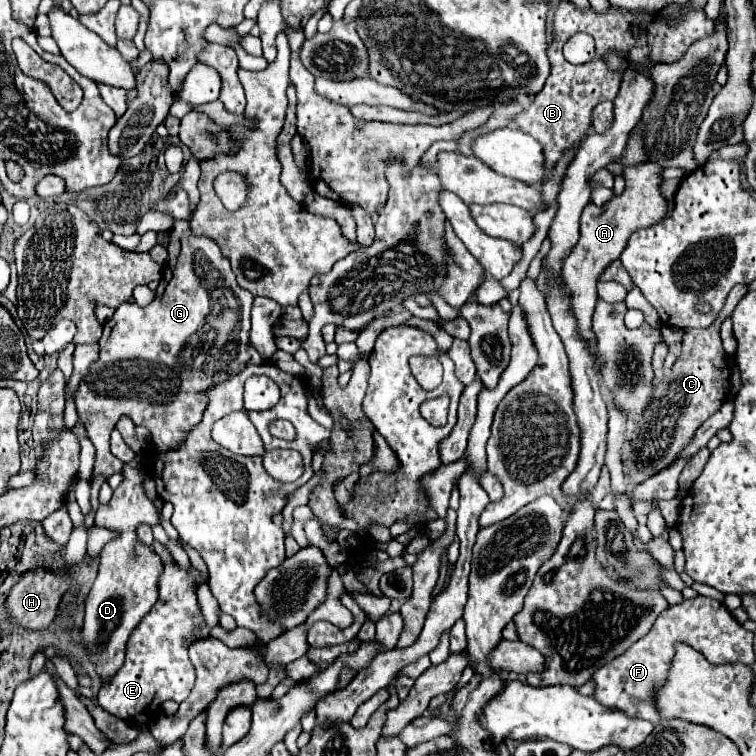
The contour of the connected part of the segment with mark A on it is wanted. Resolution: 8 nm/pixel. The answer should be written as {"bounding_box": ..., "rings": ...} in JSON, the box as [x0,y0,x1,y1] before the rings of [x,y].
{"bounding_box":[562,163,666,353],"rings":[[[636,163],[626,167],[626,189],[622,195],[614,195],[606,205],[600,209],[594,203],[588,203],[580,215],[580,239],[578,243],[566,253],[562,259],[562,279],[566,279],[566,287],[570,287],[570,295],[574,295],[574,315],[578,315],[578,325],[582,337],[590,343],[590,349],[596,353],[594,347],[594,333],[590,331],[594,303],[596,303],[596,283],[600,273],[608,263],[620,257],[622,249],[626,247],[630,235],[638,229],[650,227],[660,223],[666,215],[666,199],[660,195],[660,167],[656,163]]]}

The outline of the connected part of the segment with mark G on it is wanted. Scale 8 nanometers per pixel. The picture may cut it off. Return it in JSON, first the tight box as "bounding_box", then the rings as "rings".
{"bounding_box":[76,219,264,481],"rings":[[[188,219],[174,221],[168,243],[168,265],[164,267],[166,283],[160,289],[158,299],[148,307],[138,307],[134,301],[122,303],[112,319],[104,323],[104,333],[100,337],[100,359],[90,367],[90,373],[80,383],[76,393],[78,415],[84,421],[90,441],[98,453],[98,465],[94,465],[92,481],[100,475],[106,479],[120,473],[124,463],[110,451],[110,431],[120,415],[128,415],[136,425],[150,429],[158,451],[174,447],[190,427],[194,427],[204,413],[206,397],[202,391],[218,381],[222,373],[234,375],[242,371],[246,363],[262,363],[264,357],[250,347],[250,309],[254,295],[236,283],[236,275],[230,269],[230,261],[222,255],[218,243],[204,235],[194,235]]]}

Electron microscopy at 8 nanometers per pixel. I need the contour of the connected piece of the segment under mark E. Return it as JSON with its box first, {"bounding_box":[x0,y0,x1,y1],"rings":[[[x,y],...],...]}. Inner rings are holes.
{"bounding_box":[98,565,208,721],"rings":[[[166,565],[160,575],[160,597],[150,613],[140,621],[128,639],[128,655],[124,665],[110,677],[108,683],[102,683],[98,703],[108,713],[128,721],[140,717],[154,717],[160,703],[172,699],[182,703],[194,687],[194,667],[188,659],[188,645],[194,639],[208,637],[208,627],[198,609],[196,601],[198,573],[182,571],[178,565]],[[200,627],[200,633],[194,637],[192,629]]]}

